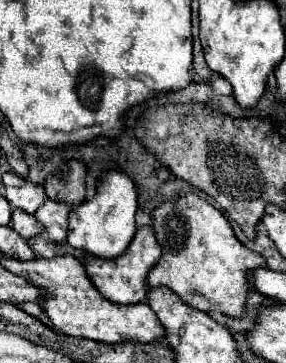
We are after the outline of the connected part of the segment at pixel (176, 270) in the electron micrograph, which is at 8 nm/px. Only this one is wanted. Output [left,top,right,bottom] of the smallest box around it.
[148,192,266,318]

